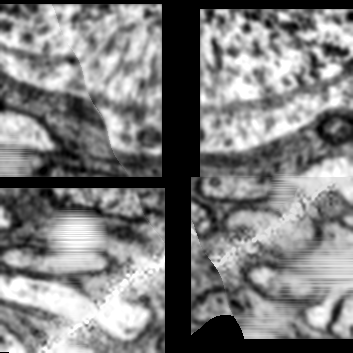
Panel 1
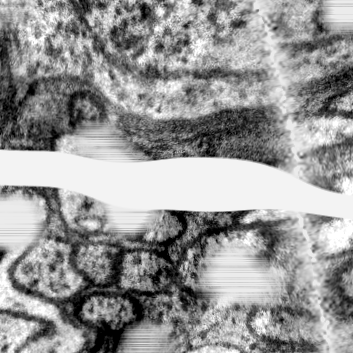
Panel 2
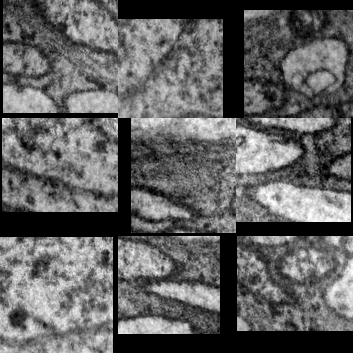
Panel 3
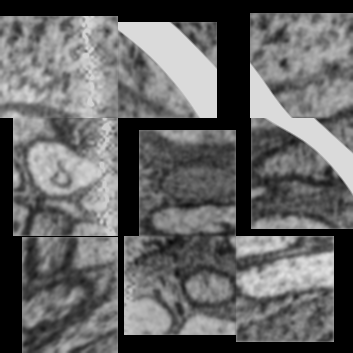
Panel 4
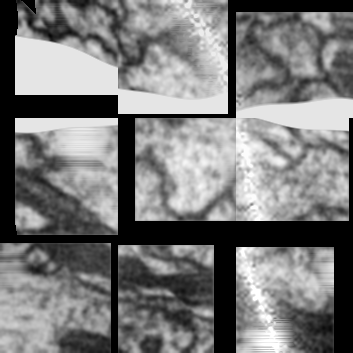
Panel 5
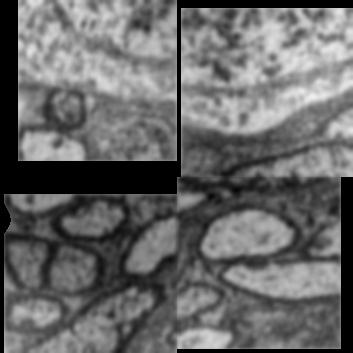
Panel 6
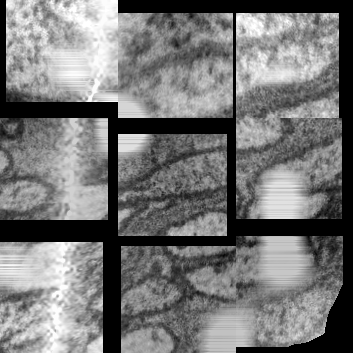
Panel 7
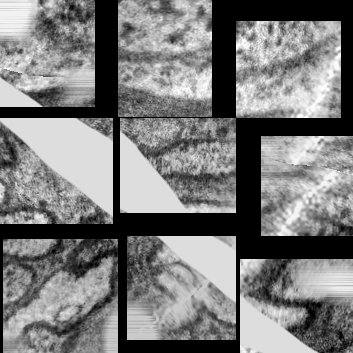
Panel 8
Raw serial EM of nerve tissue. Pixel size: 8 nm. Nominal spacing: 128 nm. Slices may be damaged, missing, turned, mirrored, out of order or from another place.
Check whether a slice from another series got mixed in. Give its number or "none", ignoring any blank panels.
5

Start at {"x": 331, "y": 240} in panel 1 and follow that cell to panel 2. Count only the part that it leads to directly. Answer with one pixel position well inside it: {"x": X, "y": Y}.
{"x": 46, "y": 270}

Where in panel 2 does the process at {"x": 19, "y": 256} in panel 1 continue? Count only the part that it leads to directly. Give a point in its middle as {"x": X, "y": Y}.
{"x": 266, "y": 324}

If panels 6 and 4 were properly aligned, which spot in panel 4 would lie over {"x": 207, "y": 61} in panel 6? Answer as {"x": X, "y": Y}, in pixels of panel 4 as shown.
{"x": 269, "y": 46}

